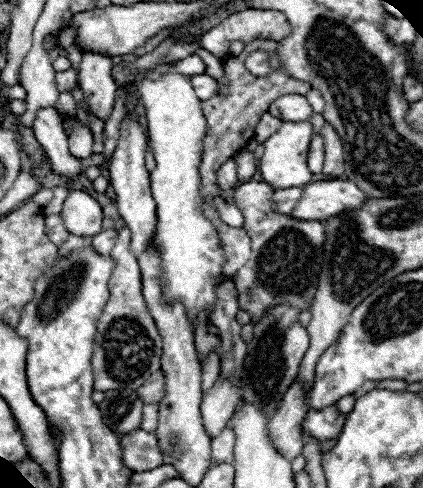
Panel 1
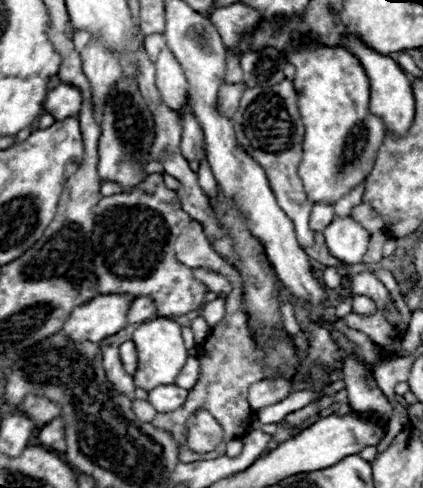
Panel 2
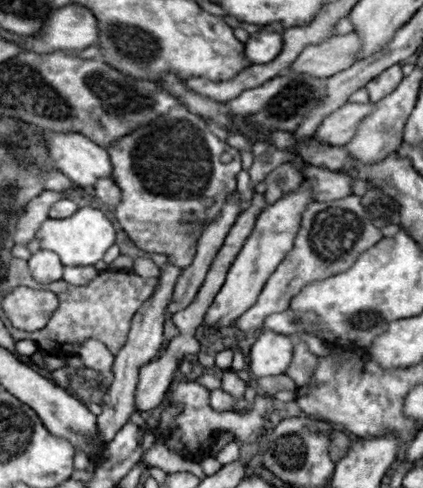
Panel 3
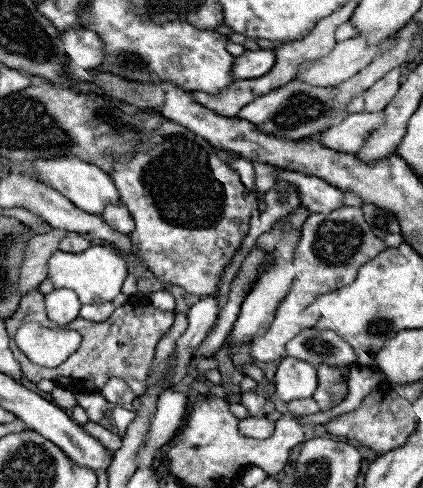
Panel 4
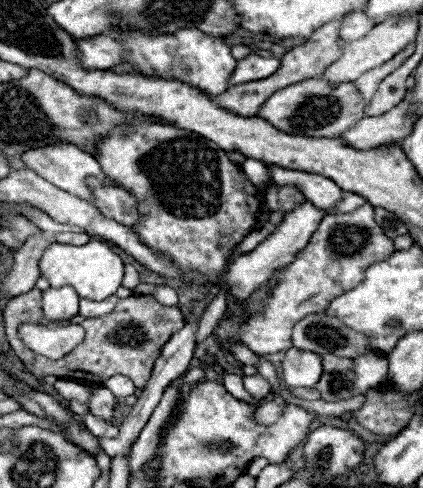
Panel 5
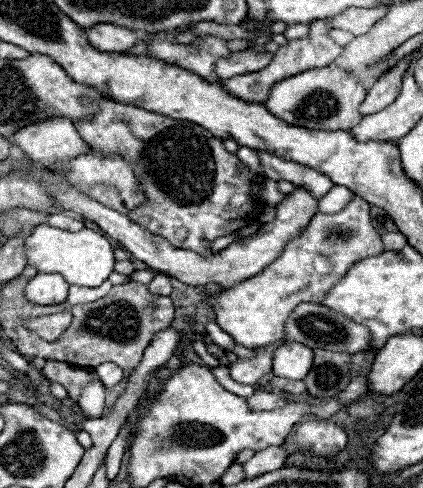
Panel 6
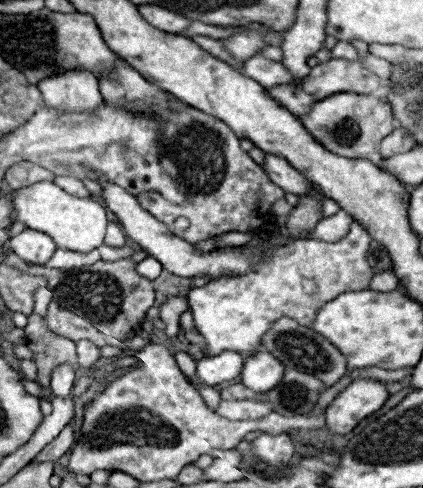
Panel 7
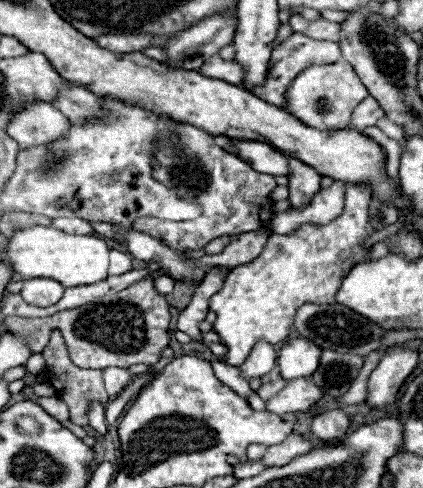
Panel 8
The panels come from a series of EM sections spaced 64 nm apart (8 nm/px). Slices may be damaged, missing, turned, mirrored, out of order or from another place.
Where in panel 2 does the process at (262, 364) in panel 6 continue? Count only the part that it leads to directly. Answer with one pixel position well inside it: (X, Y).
(366, 283)

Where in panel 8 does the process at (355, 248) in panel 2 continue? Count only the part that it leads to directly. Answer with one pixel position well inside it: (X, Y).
(298, 360)

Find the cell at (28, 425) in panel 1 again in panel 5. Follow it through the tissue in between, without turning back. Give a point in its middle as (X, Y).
(421, 355)

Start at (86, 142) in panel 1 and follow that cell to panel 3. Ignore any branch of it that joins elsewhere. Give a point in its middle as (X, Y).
(220, 401)

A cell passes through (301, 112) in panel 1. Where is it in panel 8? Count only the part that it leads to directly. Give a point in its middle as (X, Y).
(46, 293)

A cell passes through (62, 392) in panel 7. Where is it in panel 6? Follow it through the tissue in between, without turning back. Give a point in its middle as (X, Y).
(91, 402)

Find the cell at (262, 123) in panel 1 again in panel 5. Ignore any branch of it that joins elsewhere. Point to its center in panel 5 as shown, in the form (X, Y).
(89, 309)

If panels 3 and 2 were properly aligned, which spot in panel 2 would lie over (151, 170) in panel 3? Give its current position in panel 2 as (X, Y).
(130, 263)

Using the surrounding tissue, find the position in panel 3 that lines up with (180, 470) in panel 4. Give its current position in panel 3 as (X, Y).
(156, 440)

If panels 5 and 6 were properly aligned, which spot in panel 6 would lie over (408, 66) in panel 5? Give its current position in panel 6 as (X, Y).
(408, 63)

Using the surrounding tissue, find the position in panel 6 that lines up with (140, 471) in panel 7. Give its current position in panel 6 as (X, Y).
(191, 479)

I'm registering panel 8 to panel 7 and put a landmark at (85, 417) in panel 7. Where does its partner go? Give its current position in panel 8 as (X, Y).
(125, 439)

